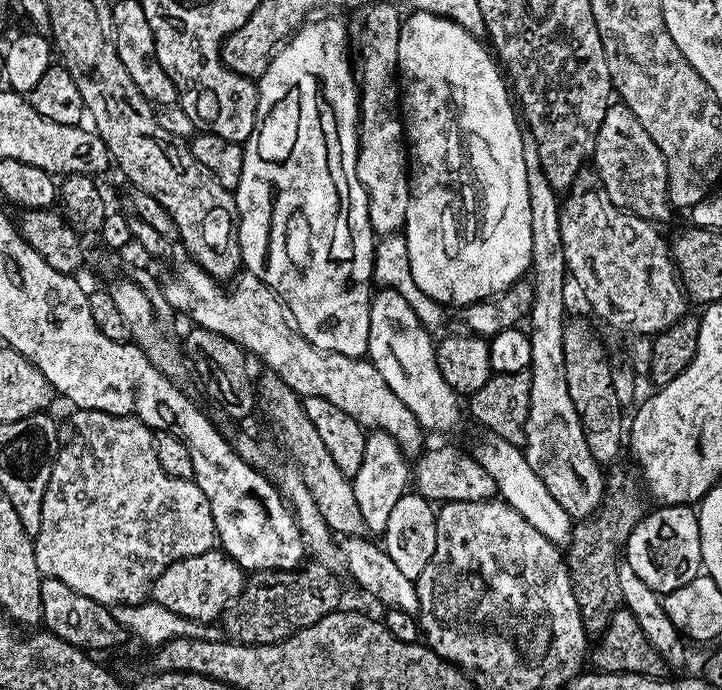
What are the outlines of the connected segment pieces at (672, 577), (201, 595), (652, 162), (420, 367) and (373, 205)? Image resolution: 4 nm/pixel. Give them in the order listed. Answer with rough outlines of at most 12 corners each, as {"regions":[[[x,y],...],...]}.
{"regions":[[[660,506],[628,535],[626,562],[667,594],[701,575],[691,507]],[[223,550],[182,558],[152,583],[155,603],[208,624],[242,594]],[[622,102],[590,153],[614,206],[674,215],[668,162]],[[398,290],[373,295],[366,356],[421,428],[462,400]],[[371,4],[356,169],[377,237],[404,227],[410,161],[396,67],[402,15]]]}

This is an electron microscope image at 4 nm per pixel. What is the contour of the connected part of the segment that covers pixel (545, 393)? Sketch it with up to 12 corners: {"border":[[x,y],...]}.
{"border":[[523,131],[532,230],[522,451],[584,522],[603,505],[566,379],[560,200]]}

